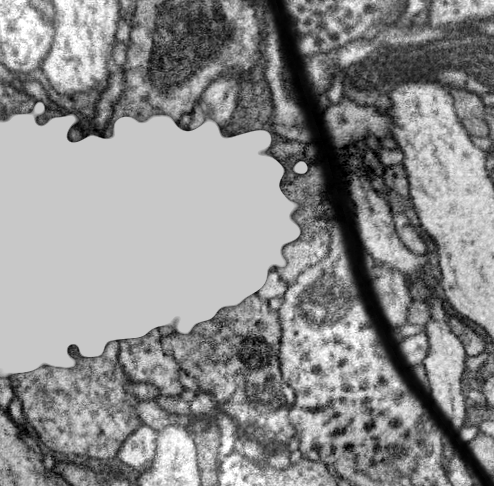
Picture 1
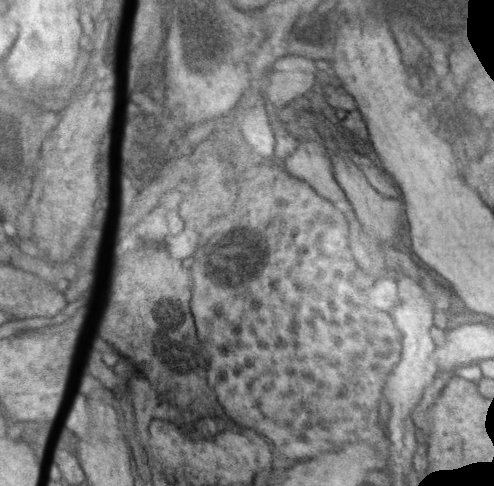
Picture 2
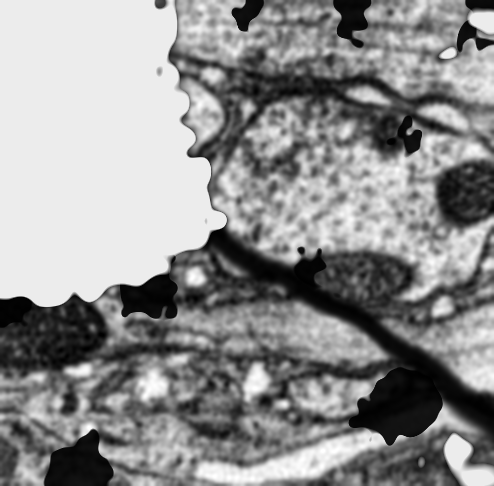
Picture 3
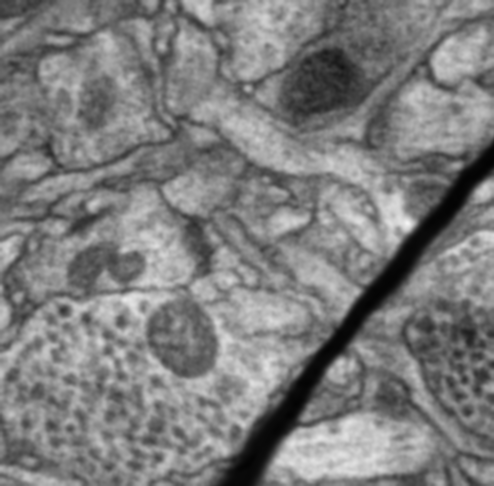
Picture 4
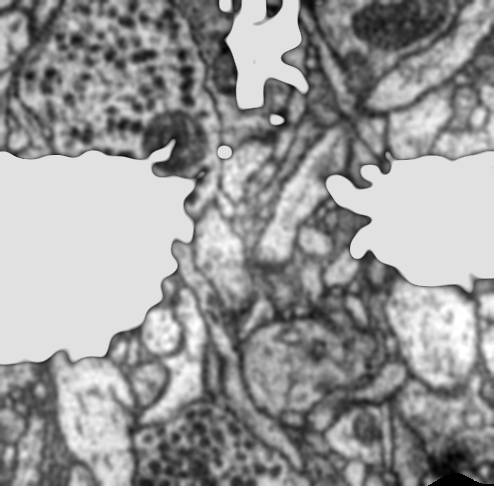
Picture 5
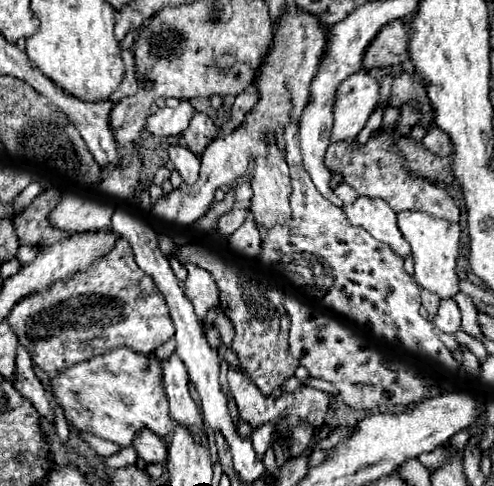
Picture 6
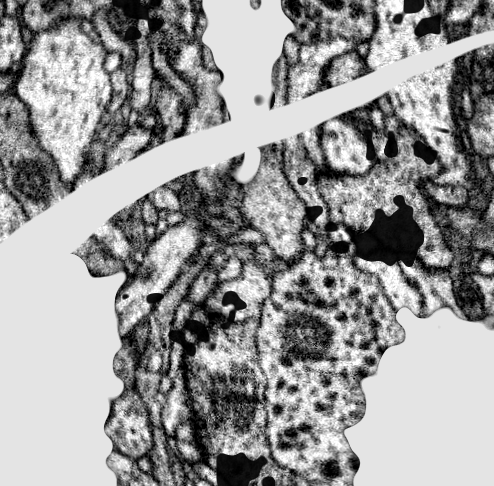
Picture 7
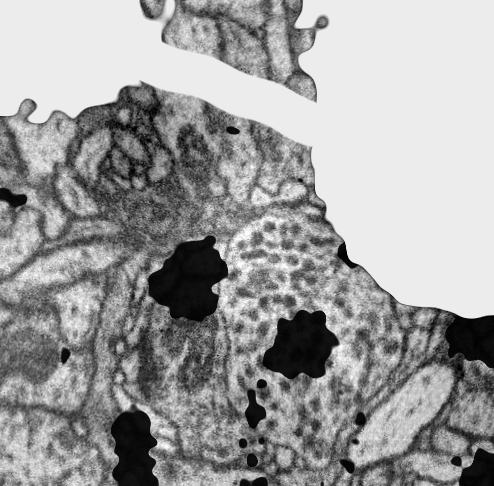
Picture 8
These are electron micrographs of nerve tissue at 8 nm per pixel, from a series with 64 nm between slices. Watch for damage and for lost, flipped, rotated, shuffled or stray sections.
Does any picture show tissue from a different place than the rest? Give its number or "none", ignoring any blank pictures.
3

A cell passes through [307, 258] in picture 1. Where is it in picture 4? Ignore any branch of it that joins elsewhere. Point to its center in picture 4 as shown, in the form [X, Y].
[255, 310]

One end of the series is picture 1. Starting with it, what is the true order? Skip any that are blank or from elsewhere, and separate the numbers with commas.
1, 2, 4, 6, 5, 7, 8

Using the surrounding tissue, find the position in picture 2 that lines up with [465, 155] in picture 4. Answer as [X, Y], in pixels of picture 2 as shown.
[78, 21]

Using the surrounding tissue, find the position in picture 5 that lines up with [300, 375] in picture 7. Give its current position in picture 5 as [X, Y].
[175, 98]

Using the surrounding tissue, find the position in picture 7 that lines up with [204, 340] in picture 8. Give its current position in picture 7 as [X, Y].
[245, 395]

